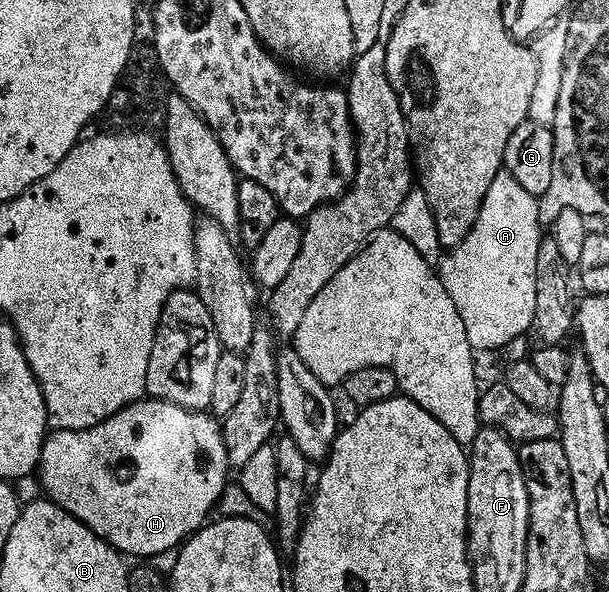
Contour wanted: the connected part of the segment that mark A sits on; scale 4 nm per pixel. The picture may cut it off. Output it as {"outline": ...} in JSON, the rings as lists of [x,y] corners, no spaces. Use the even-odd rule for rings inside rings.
{"outline":[[[502,171],[495,183],[491,183],[491,191],[487,191],[487,199],[479,211],[479,219],[471,235],[467,235],[467,239],[463,239],[457,249],[446,252],[439,266],[443,287],[447,287],[447,295],[451,295],[463,319],[463,327],[467,327],[467,339],[475,351],[500,351],[511,339],[528,334],[533,329],[537,264],[542,240],[543,226],[538,198],[527,195],[527,191],[519,187],[519,183],[515,183],[509,173]]]}

